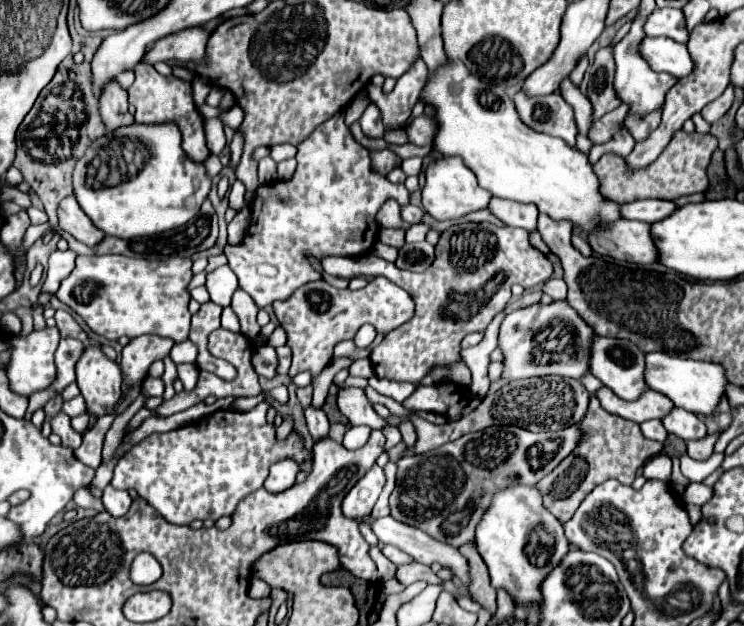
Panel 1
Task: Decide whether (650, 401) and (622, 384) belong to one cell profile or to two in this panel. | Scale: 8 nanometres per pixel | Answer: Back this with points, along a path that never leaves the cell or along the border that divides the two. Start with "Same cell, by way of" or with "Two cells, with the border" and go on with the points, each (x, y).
Two cells, with the border (604, 386), (611, 389), (611, 392), (618, 395), (620, 399), (626, 401), (638, 400), (638, 397), (641, 397), (642, 393), (646, 392), (649, 388)

